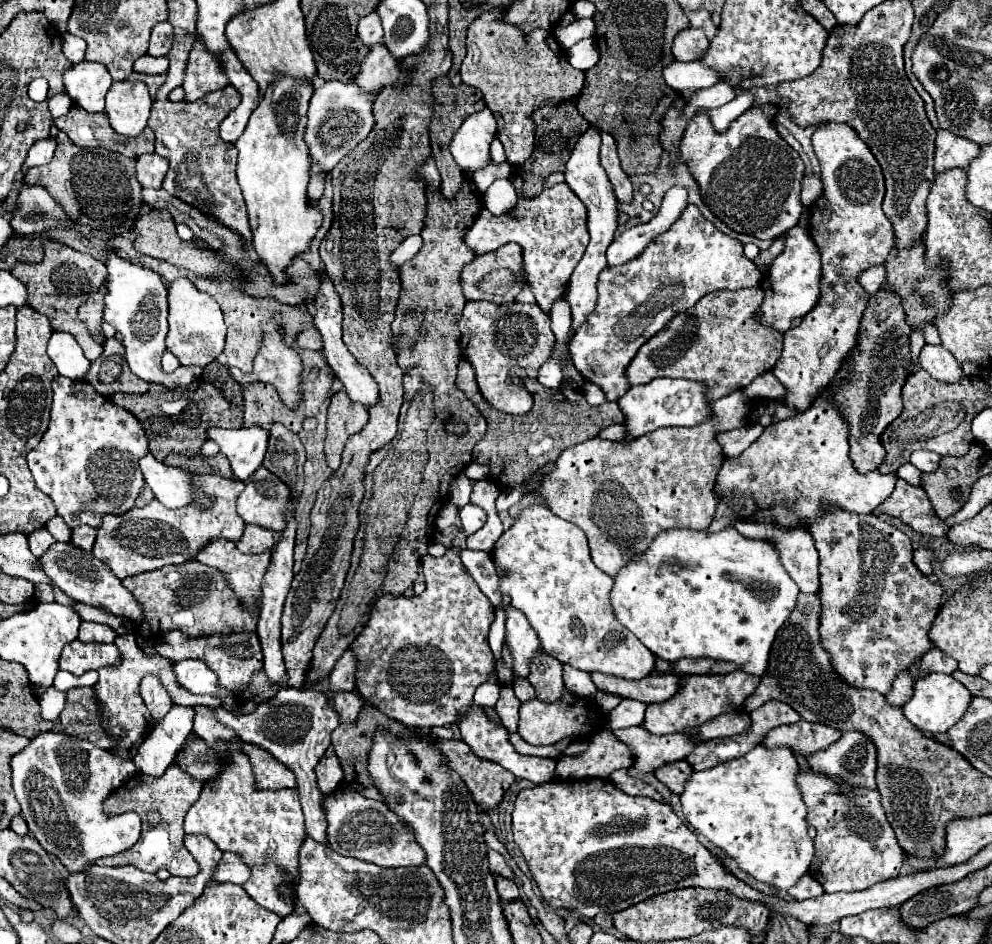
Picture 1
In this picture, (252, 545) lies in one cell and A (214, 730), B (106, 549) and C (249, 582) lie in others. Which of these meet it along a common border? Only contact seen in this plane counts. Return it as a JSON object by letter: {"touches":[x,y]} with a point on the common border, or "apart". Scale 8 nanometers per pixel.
{"A":"apart","B":{"touches":[242,534]},"C":{"touches":[251,553]}}

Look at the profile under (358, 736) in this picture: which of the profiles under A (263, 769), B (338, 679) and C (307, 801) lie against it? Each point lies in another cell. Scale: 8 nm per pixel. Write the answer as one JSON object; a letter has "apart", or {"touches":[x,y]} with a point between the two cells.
{"A":"apart","B":"apart","C":{"touches":[331,733]}}

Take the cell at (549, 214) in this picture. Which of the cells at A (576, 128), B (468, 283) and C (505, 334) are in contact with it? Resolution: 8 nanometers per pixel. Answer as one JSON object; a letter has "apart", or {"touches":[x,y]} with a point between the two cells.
{"A":{"touches":[522,187]},"B":{"touches":[521,256]},"C":{"touches":[541,308]}}

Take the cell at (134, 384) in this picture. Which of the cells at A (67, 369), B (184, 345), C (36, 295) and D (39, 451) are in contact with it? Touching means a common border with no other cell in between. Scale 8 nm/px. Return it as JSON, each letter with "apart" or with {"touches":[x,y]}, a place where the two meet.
{"A":{"touches":[86,370]},"B":"apart","C":{"touches":[100,354]},"D":{"touches":[95,389]}}

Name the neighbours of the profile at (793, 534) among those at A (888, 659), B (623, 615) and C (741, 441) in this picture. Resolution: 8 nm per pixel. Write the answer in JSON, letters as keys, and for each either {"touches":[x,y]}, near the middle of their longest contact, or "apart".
{"A":{"touches":[818,557]},"B":{"touches":[775,548]},"C":"apart"}

